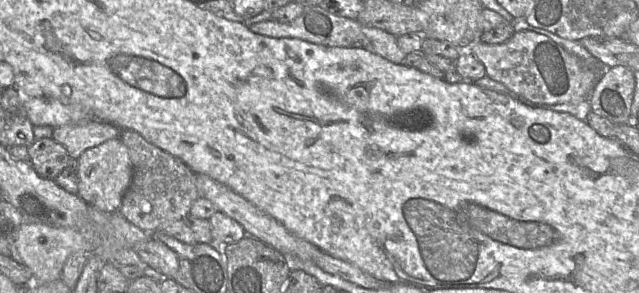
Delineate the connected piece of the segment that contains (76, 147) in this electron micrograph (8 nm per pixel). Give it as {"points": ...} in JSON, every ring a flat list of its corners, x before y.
{"points":[[91,121,56,127,52,138,66,148,71,158,78,160,85,150,119,138,120,134,121,129,112,124]]}

